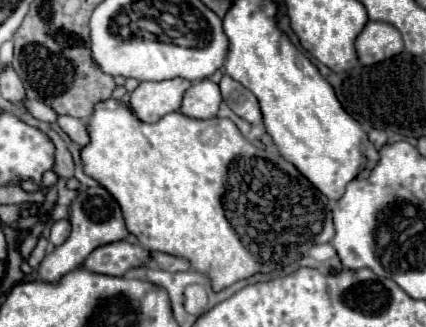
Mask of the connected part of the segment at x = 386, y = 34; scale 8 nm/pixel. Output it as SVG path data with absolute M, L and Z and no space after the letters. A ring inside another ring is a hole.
M368 22L360 36L356 38L358 62L362 66L372 66L398 56L404 50L400 32L386 22Z

